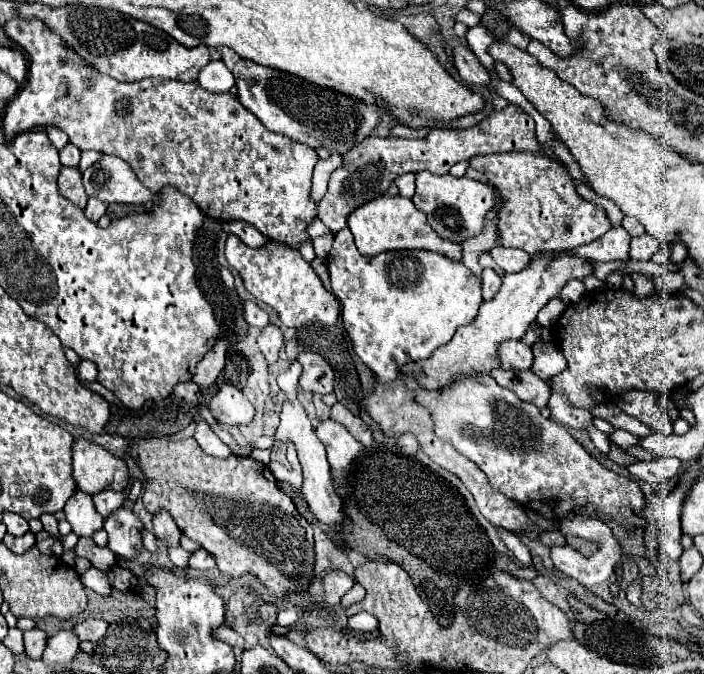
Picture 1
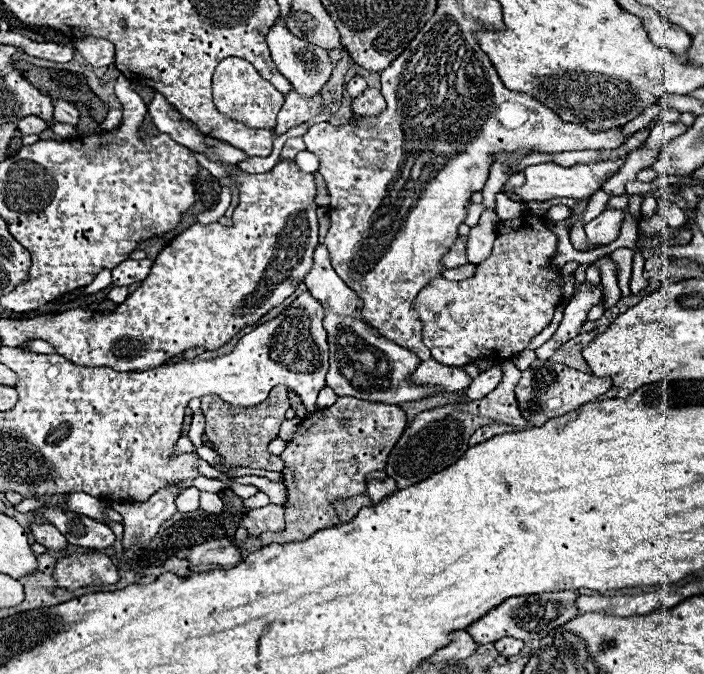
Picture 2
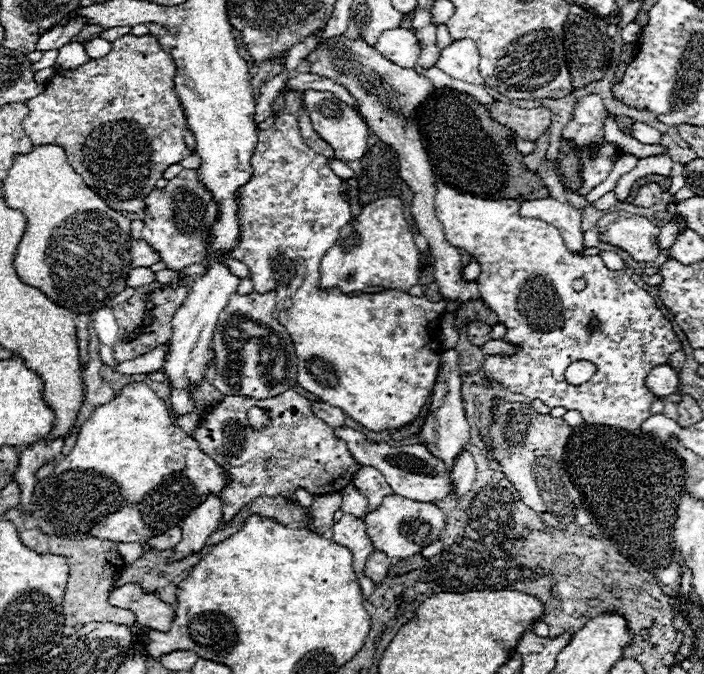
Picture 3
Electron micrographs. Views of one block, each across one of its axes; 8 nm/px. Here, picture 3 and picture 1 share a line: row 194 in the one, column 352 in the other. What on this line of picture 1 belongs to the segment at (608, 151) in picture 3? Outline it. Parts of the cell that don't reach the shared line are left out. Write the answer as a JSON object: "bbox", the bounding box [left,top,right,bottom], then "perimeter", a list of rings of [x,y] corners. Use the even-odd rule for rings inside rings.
{"bbox":[318,570,354,606],"perimeter":[[[332,570],[324,578],[324,596],[318,600],[320,606],[338,606],[340,598],[354,586],[354,580],[338,570]]]}

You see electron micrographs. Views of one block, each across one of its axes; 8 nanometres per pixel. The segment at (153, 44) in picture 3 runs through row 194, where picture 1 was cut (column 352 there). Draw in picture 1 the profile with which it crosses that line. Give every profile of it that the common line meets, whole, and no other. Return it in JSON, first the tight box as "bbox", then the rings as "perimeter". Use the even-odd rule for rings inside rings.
{"bbox":[220,48,382,154],"perimeter":[[[220,48],[220,56],[226,68],[234,74],[242,106],[246,106],[268,130],[284,134],[296,142],[304,142],[312,148],[324,146],[330,152],[344,154],[360,144],[382,116],[378,106],[366,106],[340,92],[320,88],[298,76],[240,58],[232,48]]]}

